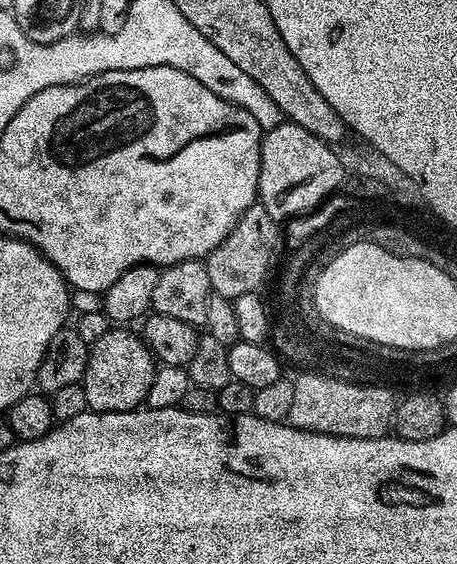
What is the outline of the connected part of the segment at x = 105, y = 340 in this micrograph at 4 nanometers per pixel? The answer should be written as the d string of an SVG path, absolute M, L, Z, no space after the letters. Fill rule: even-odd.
M111 329L89 348L83 386L90 411L135 411L151 389L155 360L140 334L133 329Z

